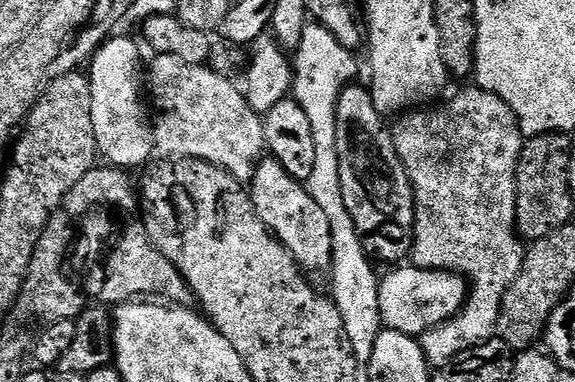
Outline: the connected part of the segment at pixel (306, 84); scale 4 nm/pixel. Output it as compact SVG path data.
M316 23L306 24L301 42L295 50L295 76L291 90L292 100L307 111L311 119L311 135L315 135L315 171L311 171L307 182L309 194L327 211L333 236L333 293L331 299L341 312L343 327L358 358L372 355L376 337L383 330L379 311L379 273L373 270L374 262L365 252L365 244L357 234L355 223L347 211L343 199L343 187L339 177L339 155L337 154L337 104L345 86L358 80L357 56L354 50L343 47L339 39L327 27Z

